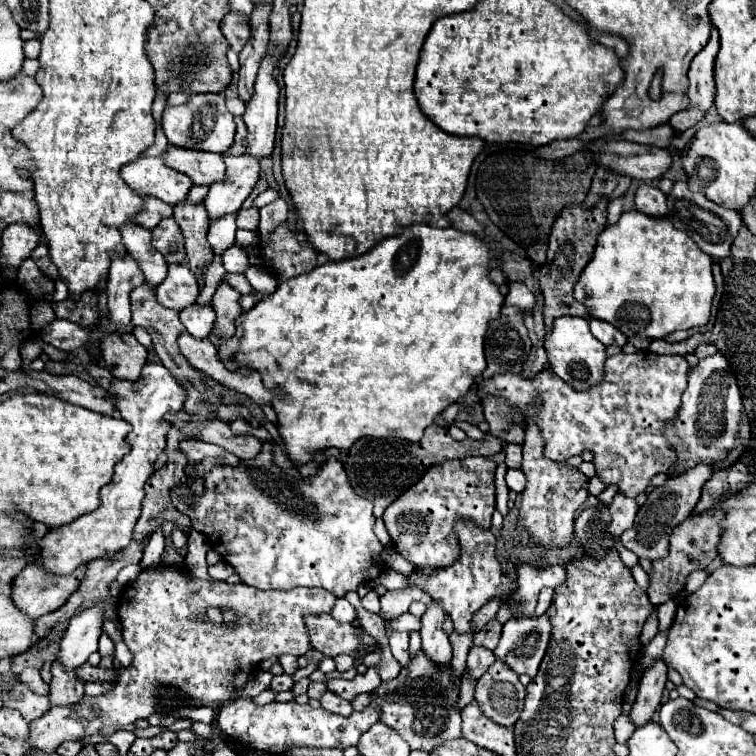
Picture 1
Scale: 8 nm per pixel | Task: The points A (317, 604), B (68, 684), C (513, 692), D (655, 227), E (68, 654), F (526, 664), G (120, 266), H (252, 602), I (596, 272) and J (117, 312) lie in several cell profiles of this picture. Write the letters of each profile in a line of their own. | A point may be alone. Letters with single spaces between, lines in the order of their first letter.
A H
B
C
D I
E
F
G J

